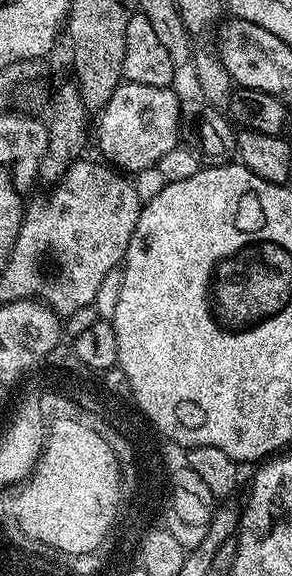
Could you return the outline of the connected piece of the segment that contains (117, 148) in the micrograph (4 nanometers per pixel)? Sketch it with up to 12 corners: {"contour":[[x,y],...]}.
{"contour":[[122,81],[96,115],[100,157],[145,170],[179,145],[169,88]]}

